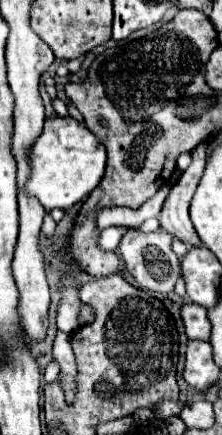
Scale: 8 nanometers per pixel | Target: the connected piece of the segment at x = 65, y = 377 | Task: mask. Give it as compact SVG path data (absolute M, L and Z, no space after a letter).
M55 338L53 344L53 358L59 362L61 366L61 374L59 380L63 380L63 388L67 390L67 400L73 400L73 376L75 376L75 356L71 352L71 344L69 338Z

